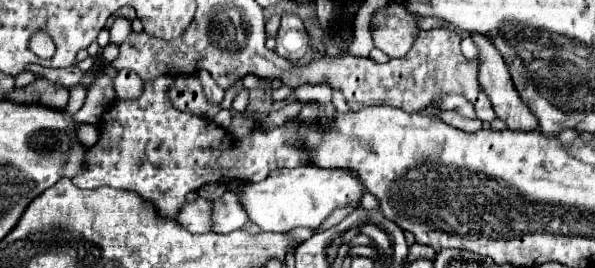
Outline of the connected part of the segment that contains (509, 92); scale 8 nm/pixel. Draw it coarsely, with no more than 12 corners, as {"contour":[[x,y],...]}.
{"contour":[[486,34],[478,48],[478,84],[510,130],[536,130],[516,94],[502,54]]}

